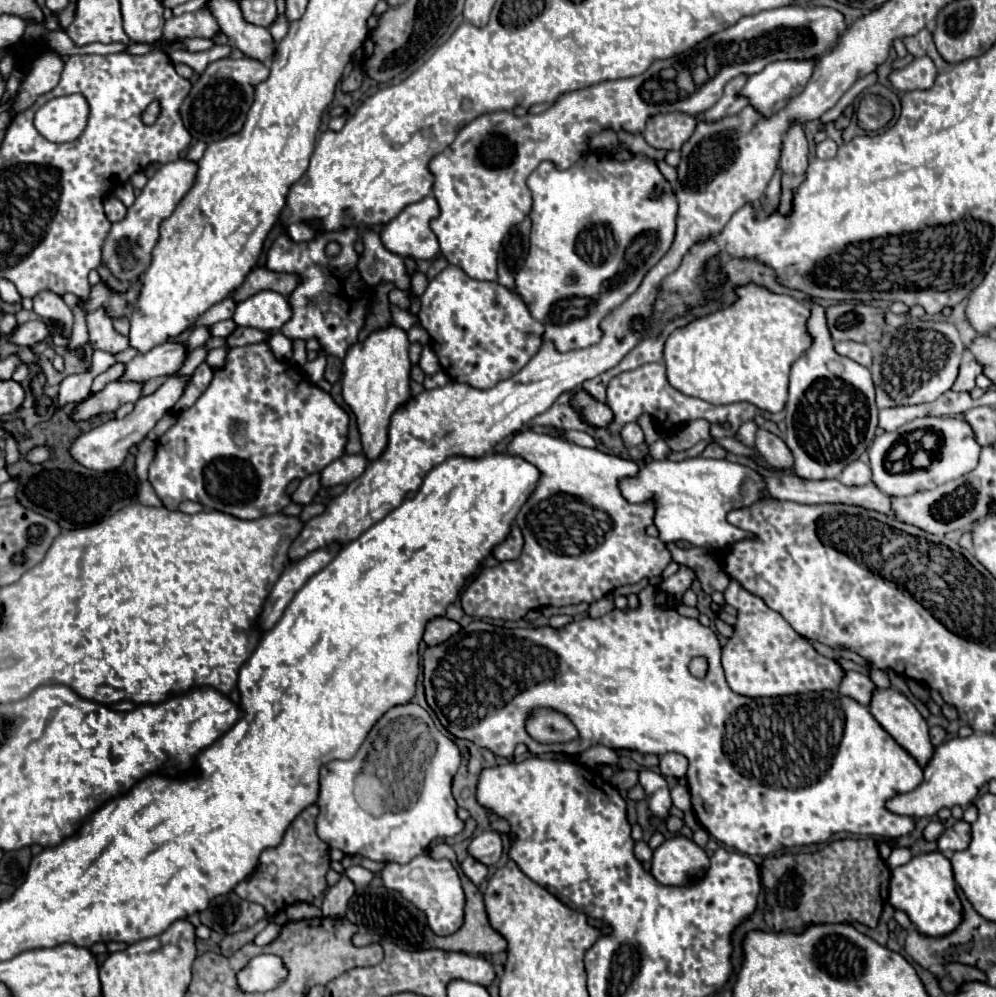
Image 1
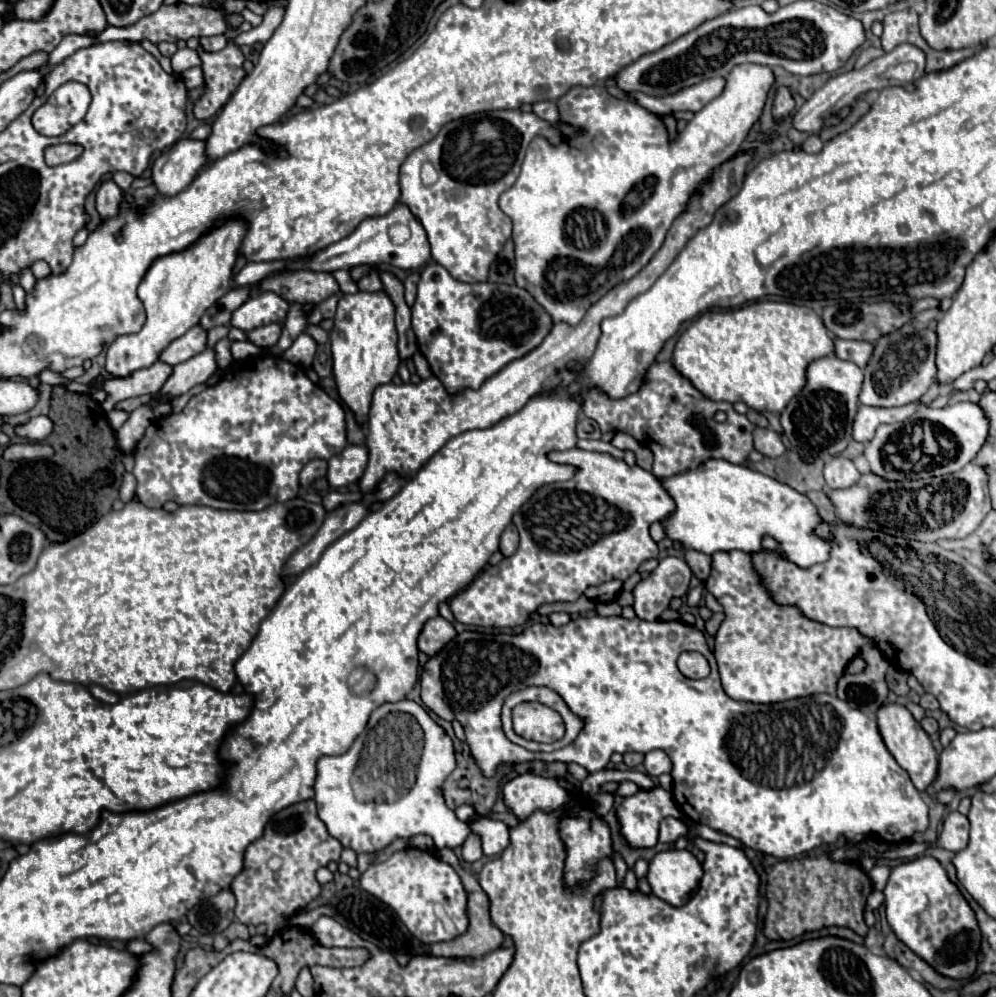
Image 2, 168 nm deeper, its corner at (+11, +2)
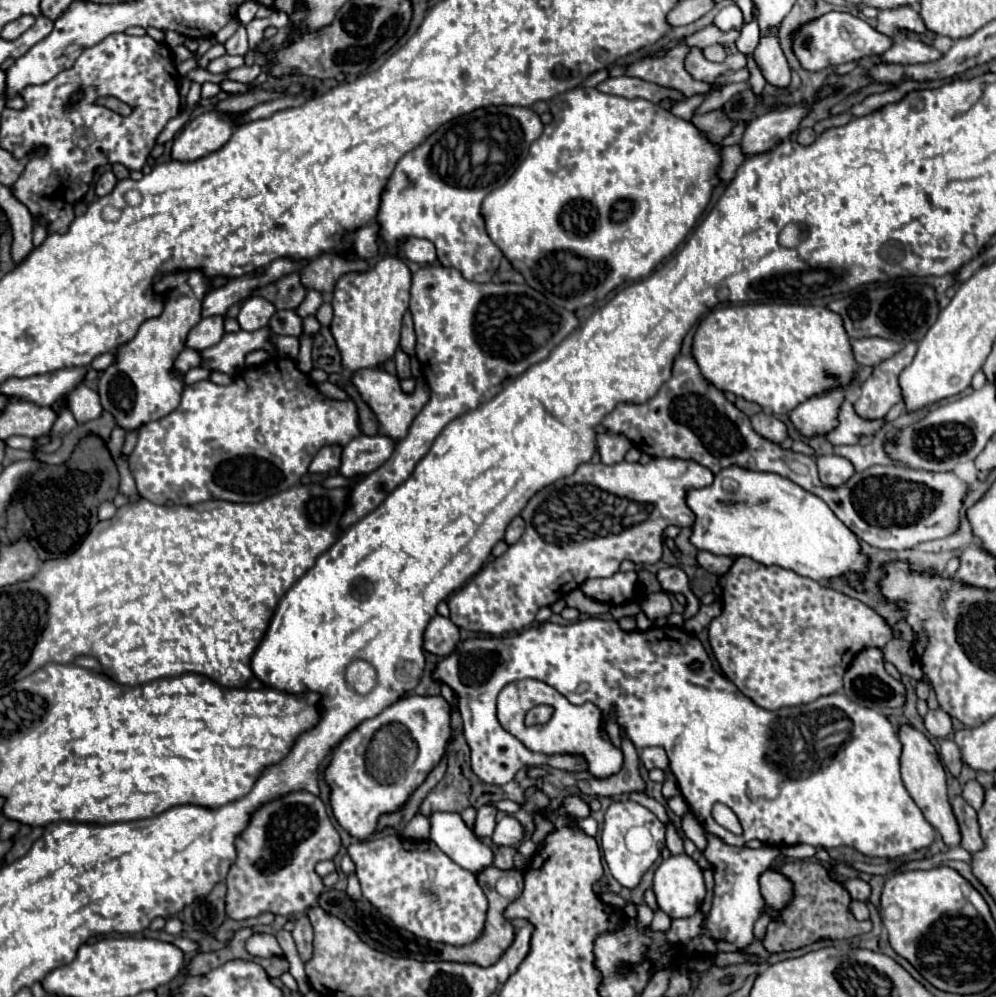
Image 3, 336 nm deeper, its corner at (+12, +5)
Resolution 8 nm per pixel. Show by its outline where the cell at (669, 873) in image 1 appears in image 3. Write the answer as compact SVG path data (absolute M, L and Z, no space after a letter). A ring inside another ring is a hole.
M672 855L662 861L654 873L652 889L660 909L670 919L692 917L706 895L702 871L688 855Z

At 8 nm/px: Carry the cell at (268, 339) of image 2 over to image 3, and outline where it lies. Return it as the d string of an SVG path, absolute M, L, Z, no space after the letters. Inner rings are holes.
M276 311L270 319L270 327L276 335L302 335L302 317L296 311Z

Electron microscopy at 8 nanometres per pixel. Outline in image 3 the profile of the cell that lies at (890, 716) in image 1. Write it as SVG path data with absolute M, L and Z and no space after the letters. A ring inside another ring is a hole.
M904 725L898 731L898 735L900 735L900 743L902 743L902 781L904 781L910 797L922 809L926 821L940 833L942 841L948 847L960 845L960 827L958 827L958 821L952 813L952 807L948 803L946 773L944 773L944 767L940 763L940 757L936 753L936 749L928 741L928 737L924 733L920 733L918 729L914 729L914 727Z

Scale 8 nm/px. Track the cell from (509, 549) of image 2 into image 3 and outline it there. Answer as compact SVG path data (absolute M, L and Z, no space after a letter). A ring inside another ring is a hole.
M518 515L518 517L514 517L514 519L512 519L512 523L508 525L504 541L506 541L508 545L514 545L514 543L522 537L522 531L524 531L524 519Z

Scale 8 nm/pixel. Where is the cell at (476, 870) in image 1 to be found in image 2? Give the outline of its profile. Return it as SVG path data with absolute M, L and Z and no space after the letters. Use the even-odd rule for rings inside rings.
M469 834L469 838L467 838L465 844L461 846L461 860L473 864L473 862L479 860L481 856L483 856L483 852L481 852L481 842L479 842L479 838L477 838L475 834Z

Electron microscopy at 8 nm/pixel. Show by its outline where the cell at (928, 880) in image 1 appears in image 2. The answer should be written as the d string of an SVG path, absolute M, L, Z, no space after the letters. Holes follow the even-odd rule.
M921 856L911 862L903 862L891 870L891 876L887 880L887 886L883 890L885 894L885 912L887 922L891 924L897 938L907 944L915 954L919 954L925 962L929 962L937 972L951 976L951 978L969 978L977 968L977 950L979 950L979 926L975 922L975 916L961 896L959 888L947 878L947 872L933 856Z

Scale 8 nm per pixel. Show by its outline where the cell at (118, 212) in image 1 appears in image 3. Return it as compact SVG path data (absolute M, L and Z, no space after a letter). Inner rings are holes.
M112 171L102 173L102 177L100 177L98 183L96 183L96 195L98 195L98 197L108 195L108 193L114 189L114 185L116 185L116 177L114 177L114 173L112 173Z

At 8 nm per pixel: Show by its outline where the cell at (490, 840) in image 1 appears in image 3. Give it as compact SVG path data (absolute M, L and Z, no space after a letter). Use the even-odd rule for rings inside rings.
M506 815L504 819L498 821L496 831L492 835L492 841L498 847L502 847L502 845L506 845L506 847L518 847L520 841L522 841L522 837L524 837L524 833L526 833L524 825L516 817Z

